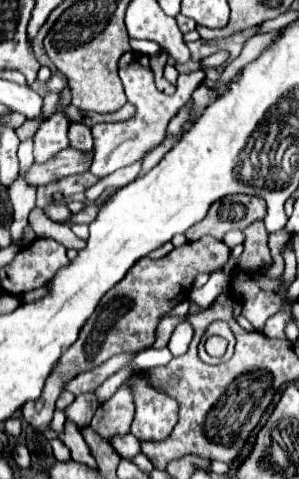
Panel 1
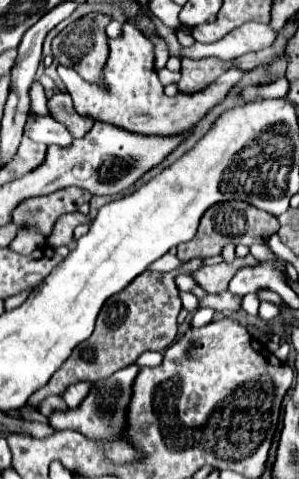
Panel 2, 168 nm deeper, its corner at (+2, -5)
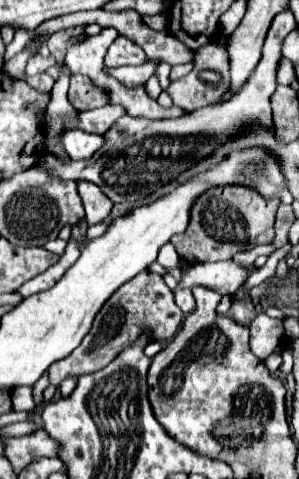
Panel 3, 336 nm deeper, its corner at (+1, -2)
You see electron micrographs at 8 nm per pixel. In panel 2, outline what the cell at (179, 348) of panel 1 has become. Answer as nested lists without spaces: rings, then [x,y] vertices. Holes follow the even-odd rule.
[[[201,308],[201,310],[197,310],[197,312],[193,314],[193,318],[191,318],[191,322],[189,322],[189,328],[201,328],[201,326],[209,324],[209,322],[213,320],[213,316],[215,316],[215,310],[211,310],[211,308]]]

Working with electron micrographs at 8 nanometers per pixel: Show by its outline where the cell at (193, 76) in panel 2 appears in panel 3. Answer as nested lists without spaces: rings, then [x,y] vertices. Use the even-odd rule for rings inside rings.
[[[208,43],[200,51],[194,53],[194,69],[188,77],[182,77],[178,81],[172,81],[166,89],[166,93],[172,97],[174,105],[180,107],[186,113],[192,113],[200,107],[218,103],[228,93],[230,83],[230,67],[228,67],[228,51],[222,43]]]

